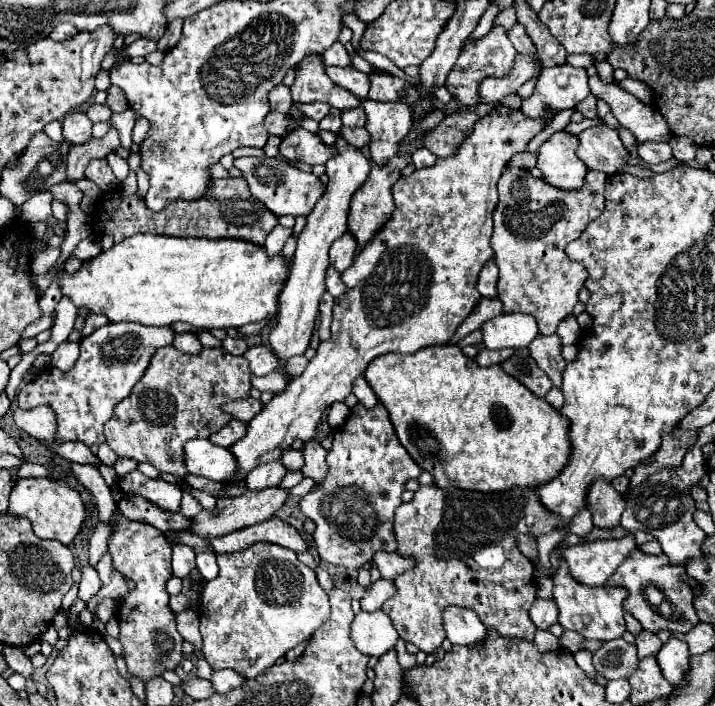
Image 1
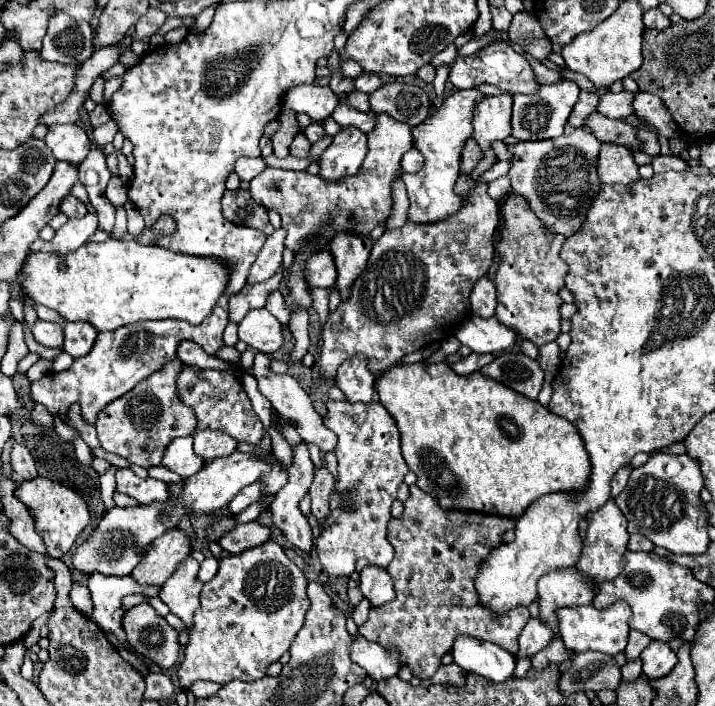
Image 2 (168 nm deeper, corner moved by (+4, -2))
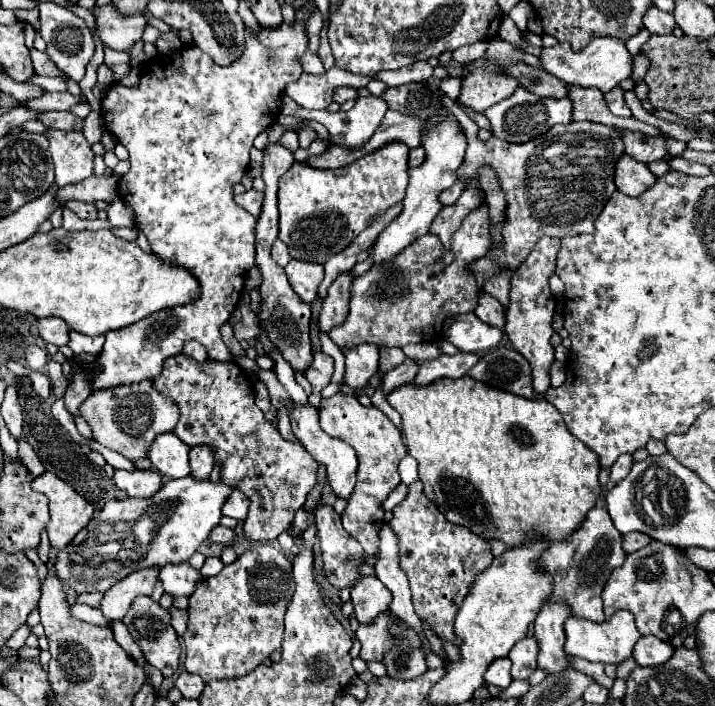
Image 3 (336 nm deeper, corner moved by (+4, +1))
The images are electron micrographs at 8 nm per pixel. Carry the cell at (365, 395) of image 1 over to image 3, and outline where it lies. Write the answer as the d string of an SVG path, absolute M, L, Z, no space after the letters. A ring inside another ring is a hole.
M360 344L346 352L344 382L350 388L362 388L376 370L378 370L378 346L376 344Z

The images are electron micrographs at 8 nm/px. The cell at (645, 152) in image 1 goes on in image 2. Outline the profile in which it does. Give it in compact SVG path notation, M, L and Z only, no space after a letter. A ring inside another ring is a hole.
M656 155L656 157L652 157L650 165L656 173L664 173L670 169L674 169L674 171L686 171L688 169L688 163L682 161L680 157L674 157L674 155Z

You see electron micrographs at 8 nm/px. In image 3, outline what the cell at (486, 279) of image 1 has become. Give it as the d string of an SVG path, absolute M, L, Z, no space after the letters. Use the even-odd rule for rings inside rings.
M482 294L478 300L478 308L474 312L482 322L504 330L504 308L500 302L496 302L496 298Z

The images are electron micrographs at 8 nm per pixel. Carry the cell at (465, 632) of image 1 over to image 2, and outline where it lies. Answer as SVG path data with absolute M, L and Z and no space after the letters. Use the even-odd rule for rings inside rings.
M468 635L456 637L452 645L452 655L454 663L460 665L464 671L478 673L494 683L506 681L516 667L514 657L506 649Z

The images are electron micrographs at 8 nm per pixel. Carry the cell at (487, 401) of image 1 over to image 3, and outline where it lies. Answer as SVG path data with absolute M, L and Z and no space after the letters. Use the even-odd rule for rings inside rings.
M462 376L460 380L442 378L424 388L406 384L390 392L386 400L402 416L408 454L418 462L424 494L428 494L448 522L466 526L486 540L502 540L508 548L532 538L564 540L580 528L588 510L602 496L596 454L568 434L562 414L544 398L520 398Z

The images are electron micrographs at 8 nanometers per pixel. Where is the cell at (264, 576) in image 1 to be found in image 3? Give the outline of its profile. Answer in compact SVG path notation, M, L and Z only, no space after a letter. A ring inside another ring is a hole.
M256 546L234 564L224 566L218 576L202 580L188 606L188 630L184 634L186 670L198 674L204 682L250 674L280 648L284 614L292 594L292 562L274 546Z

